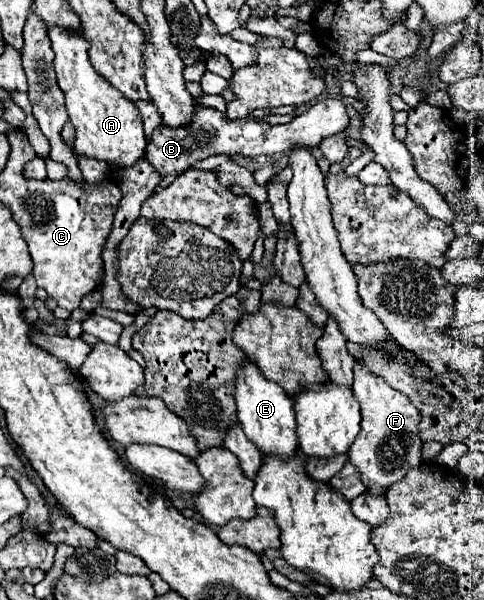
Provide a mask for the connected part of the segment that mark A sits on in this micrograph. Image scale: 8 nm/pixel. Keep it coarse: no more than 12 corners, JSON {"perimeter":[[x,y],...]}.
{"perimeter":[[50,27],[74,151],[122,167],[146,149],[138,107]]}

